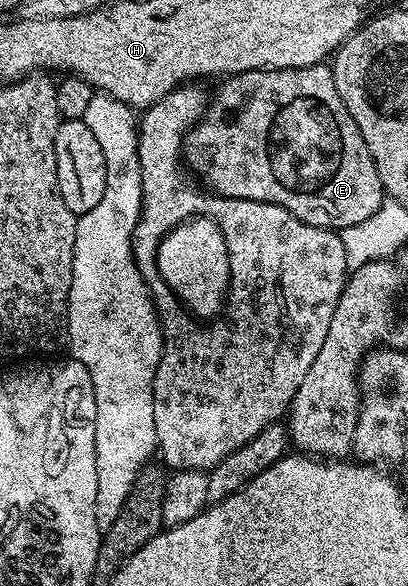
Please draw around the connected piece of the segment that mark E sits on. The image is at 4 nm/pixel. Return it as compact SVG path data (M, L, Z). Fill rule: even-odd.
M329 64L303 69L253 69L227 76L223 81L226 82L209 98L202 118L182 142L185 168L209 192L279 205L304 223L335 231L364 223L382 205L384 194L376 163L368 155L364 135L348 115L340 91L336 91L334 70Z

